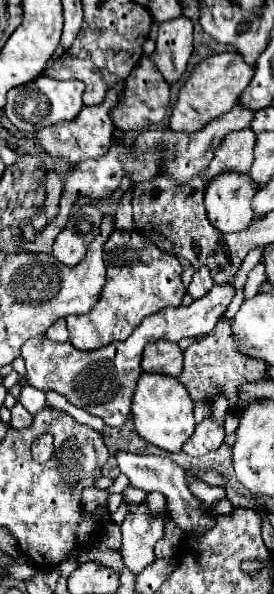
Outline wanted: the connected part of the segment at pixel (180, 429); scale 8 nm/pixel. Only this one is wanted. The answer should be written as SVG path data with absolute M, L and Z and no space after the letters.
M141 373L131 403L131 415L139 437L171 453L179 453L183 443L195 431L193 401L189 399L187 389L175 377L167 377L159 373Z

